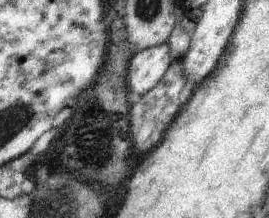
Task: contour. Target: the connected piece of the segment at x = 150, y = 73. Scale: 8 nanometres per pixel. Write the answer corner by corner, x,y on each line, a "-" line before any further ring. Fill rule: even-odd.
167,43
135,53
128,61
126,87
141,96
153,90
168,70
171,57

